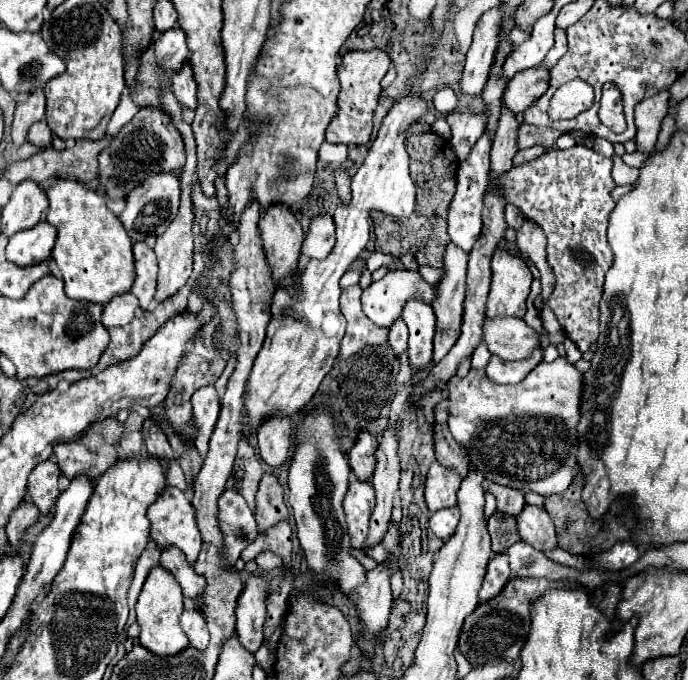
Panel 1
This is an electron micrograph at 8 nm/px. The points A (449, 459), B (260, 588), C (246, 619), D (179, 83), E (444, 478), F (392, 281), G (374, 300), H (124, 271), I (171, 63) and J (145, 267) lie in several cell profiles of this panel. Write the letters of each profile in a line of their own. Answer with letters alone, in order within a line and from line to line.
A
B C
D
E
F G
H
I
J

